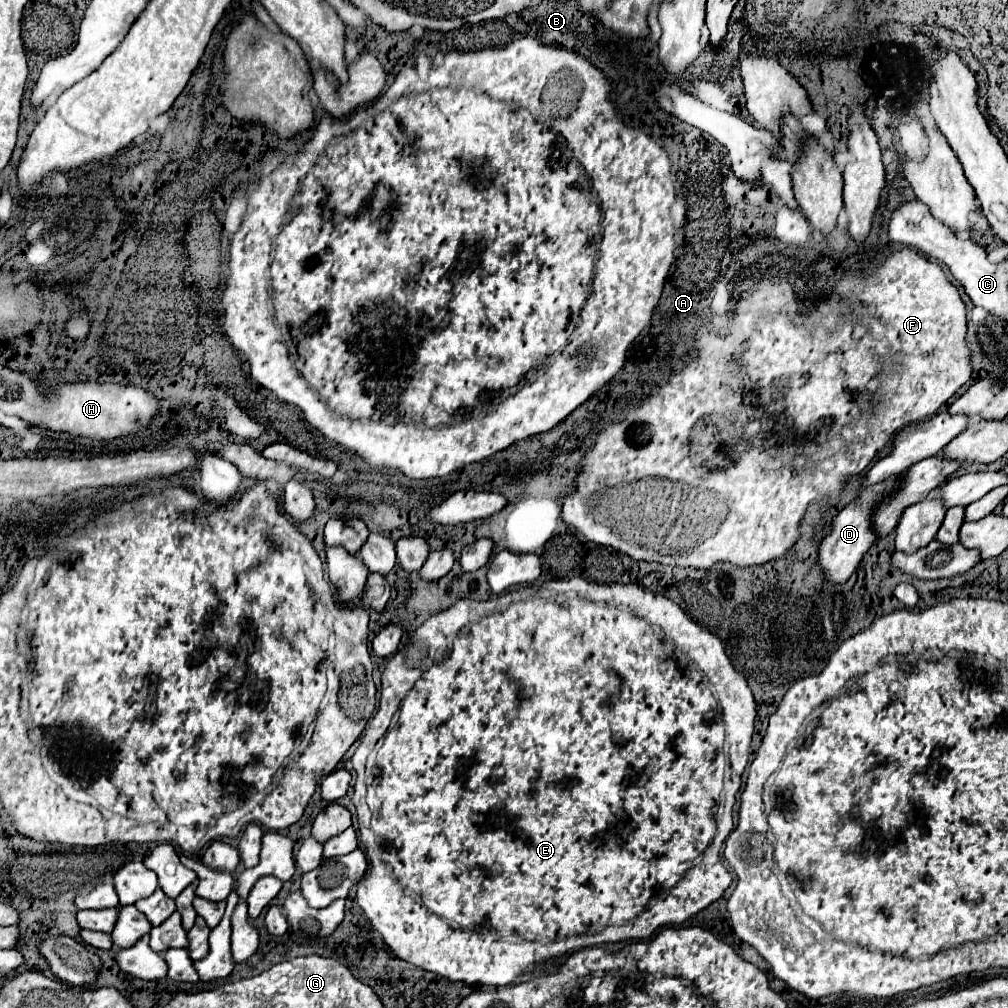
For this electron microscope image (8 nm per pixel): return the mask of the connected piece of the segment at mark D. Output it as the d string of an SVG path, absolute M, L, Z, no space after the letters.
M889 478L885 482L879 482L875 486L867 486L859 500L855 500L853 504L845 506L823 530L823 542L819 544L819 554L817 554L817 562L821 572L825 574L825 580L831 584L843 584L845 578L849 578L851 574L855 574L857 566L861 564L863 556L867 554L867 550L871 548L871 544L875 542L875 534L869 522L871 516L871 508L881 500L881 496L889 494L895 488L895 480L897 478Z

